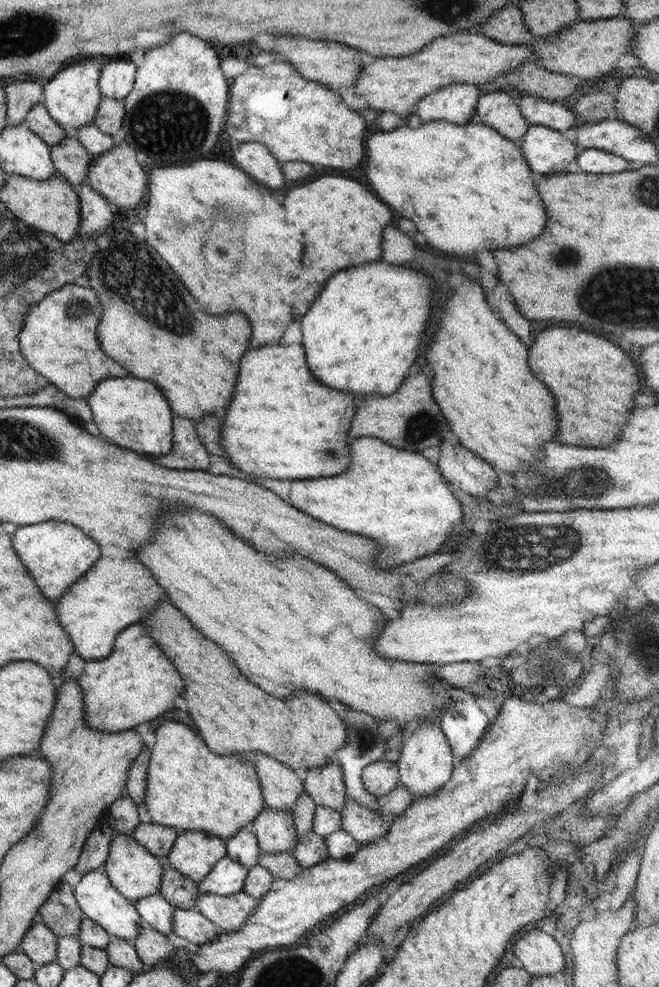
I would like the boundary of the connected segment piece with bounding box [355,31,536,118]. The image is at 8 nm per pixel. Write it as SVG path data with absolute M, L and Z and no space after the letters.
M477 31L460 32L436 38L420 52L406 58L374 58L372 64L362 66L355 90L370 108L394 112L399 118L408 116L420 98L440 89L440 86L464 82L486 89L493 86L496 77L514 71L526 61L536 63L532 46L502 44Z

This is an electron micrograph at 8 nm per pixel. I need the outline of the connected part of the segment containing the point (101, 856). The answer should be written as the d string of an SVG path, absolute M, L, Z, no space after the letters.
M106 824L100 826L100 832L92 831L86 837L86 843L84 843L78 864L74 866L74 869L84 875L98 867L104 867L108 860L112 837L115 835L116 832Z

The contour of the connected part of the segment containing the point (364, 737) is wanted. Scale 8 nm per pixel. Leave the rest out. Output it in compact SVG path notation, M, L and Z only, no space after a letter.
M328 699L328 703L339 714L339 717L346 722L345 724L348 728L346 743L335 753L335 759L339 761L343 773L346 795L353 798L356 804L364 806L384 817L384 814L379 812L377 796L370 794L370 791L364 787L362 781L362 774L366 766L376 761L386 761L387 740L382 738L378 731L378 726L381 724L372 715L352 709L336 699Z

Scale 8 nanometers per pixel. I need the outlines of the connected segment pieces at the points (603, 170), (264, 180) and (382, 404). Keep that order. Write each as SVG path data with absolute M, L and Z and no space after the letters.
M596 149L581 150L576 162L580 170L590 174L616 174L630 168L630 163L624 158Z
M238 144L236 148L232 148L232 158L246 174L250 174L256 182L268 188L282 188L286 184L286 176L282 174L280 162L276 162L276 158L262 144Z
M416 374L406 378L399 390L392 395L368 396L364 398L354 414L350 436L378 436L380 440L396 446L400 450L422 452L432 446L441 446L444 438L444 415L432 396L430 376Z

